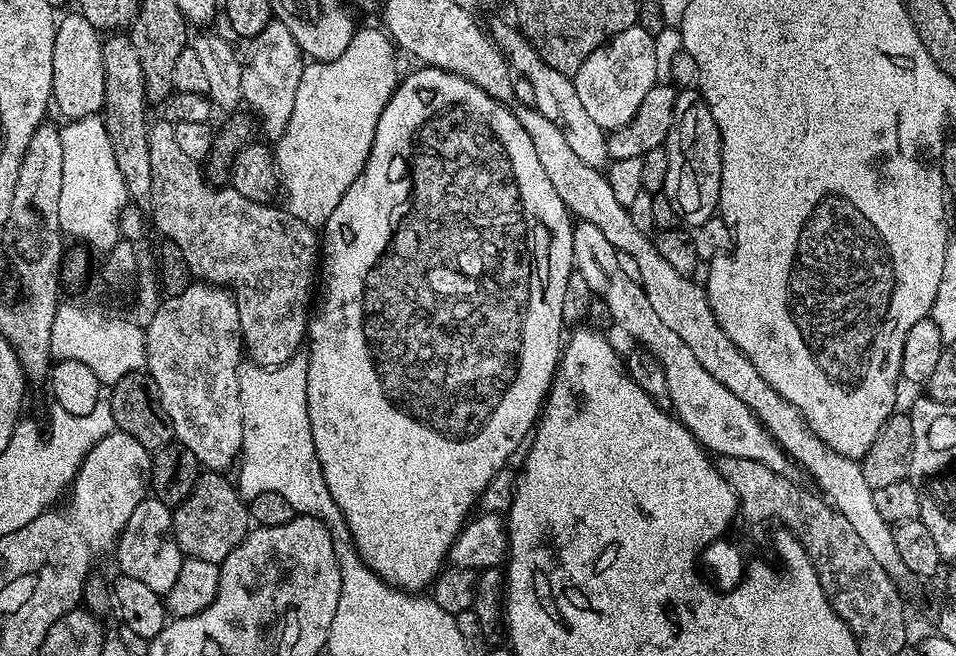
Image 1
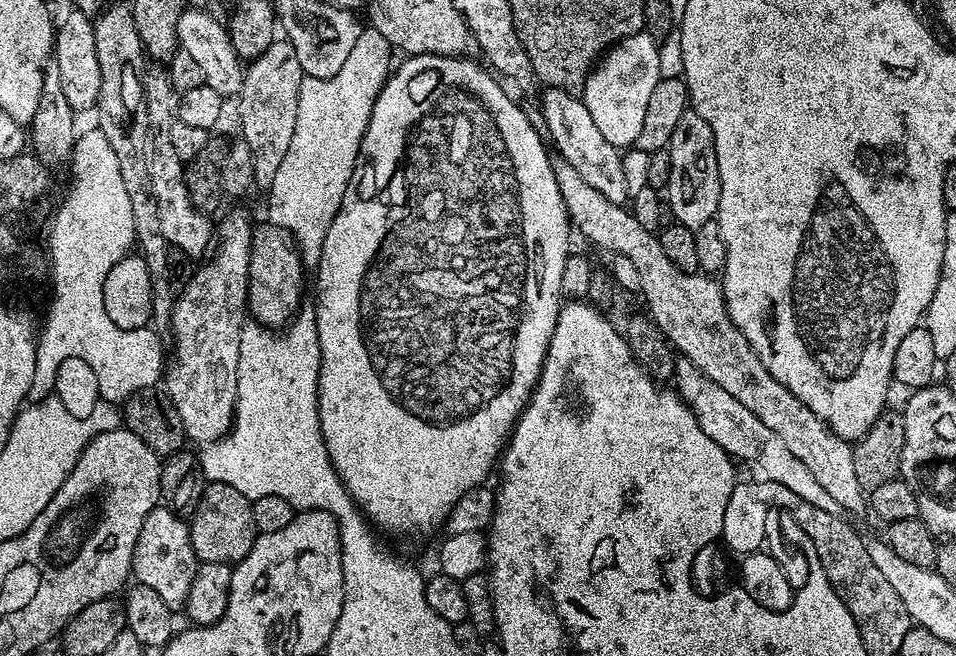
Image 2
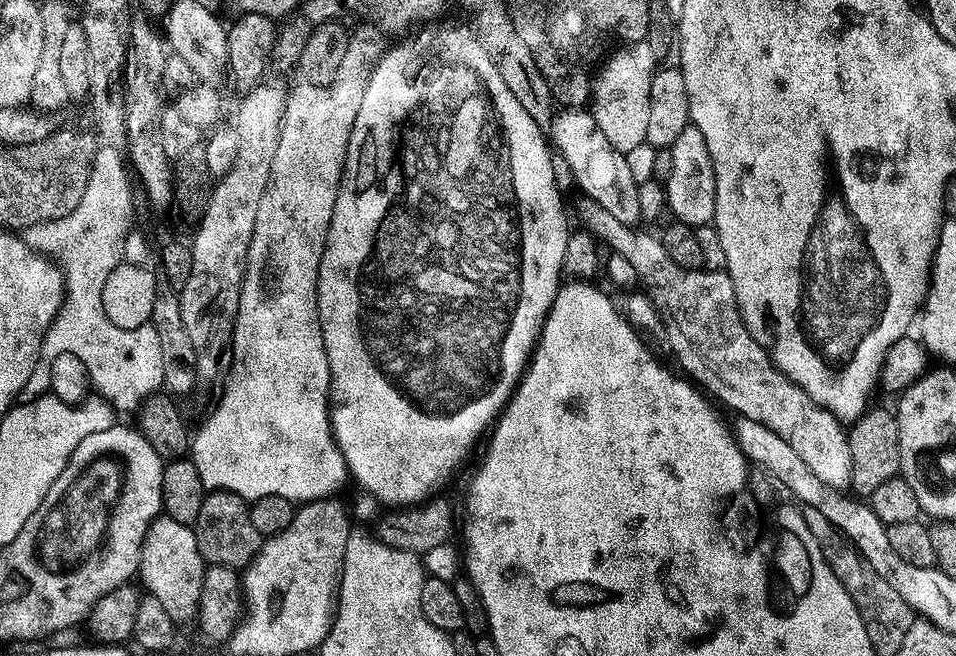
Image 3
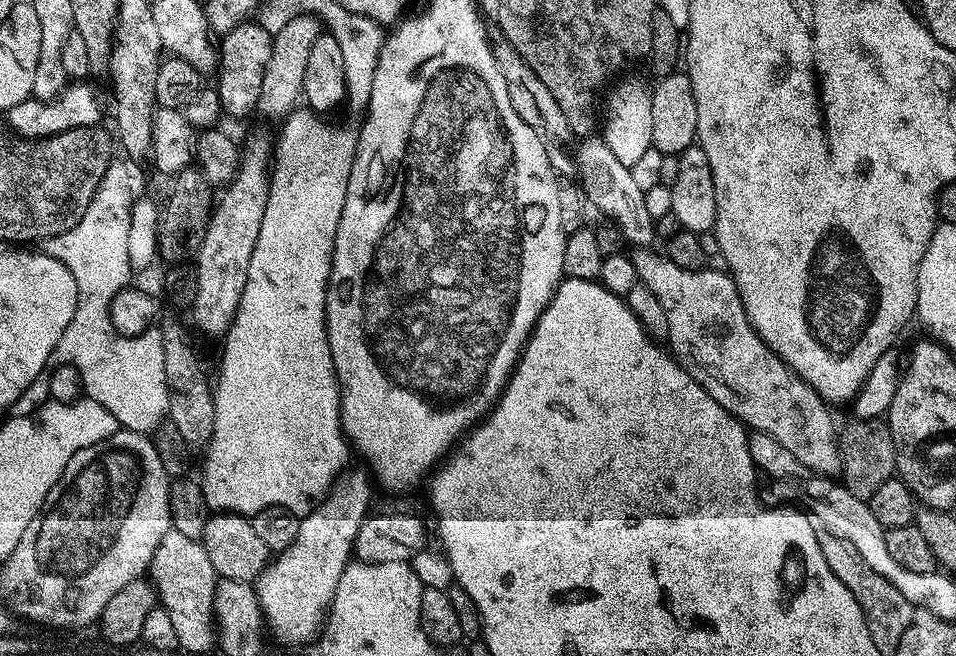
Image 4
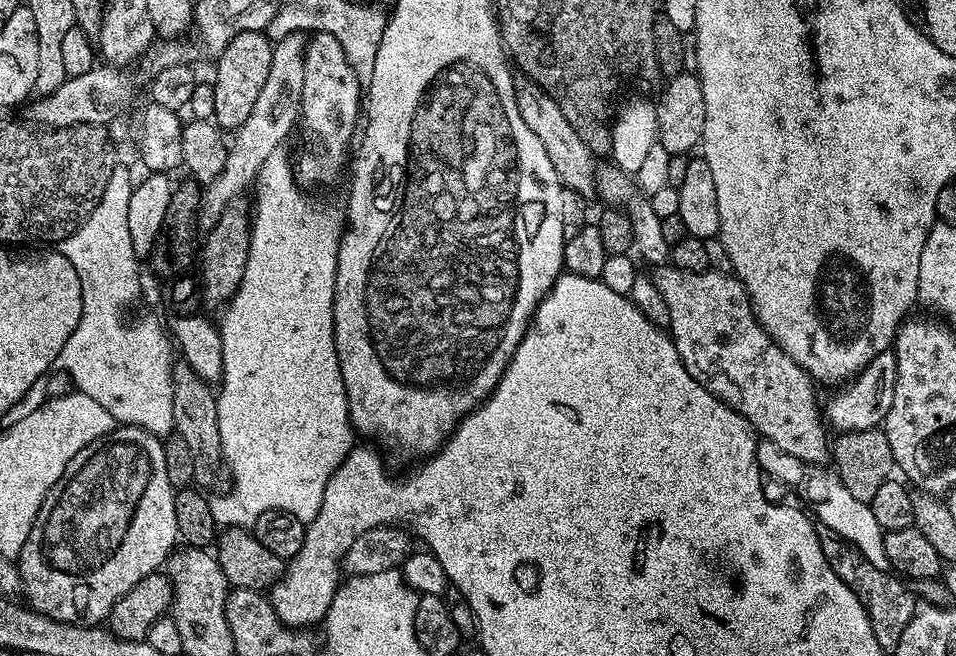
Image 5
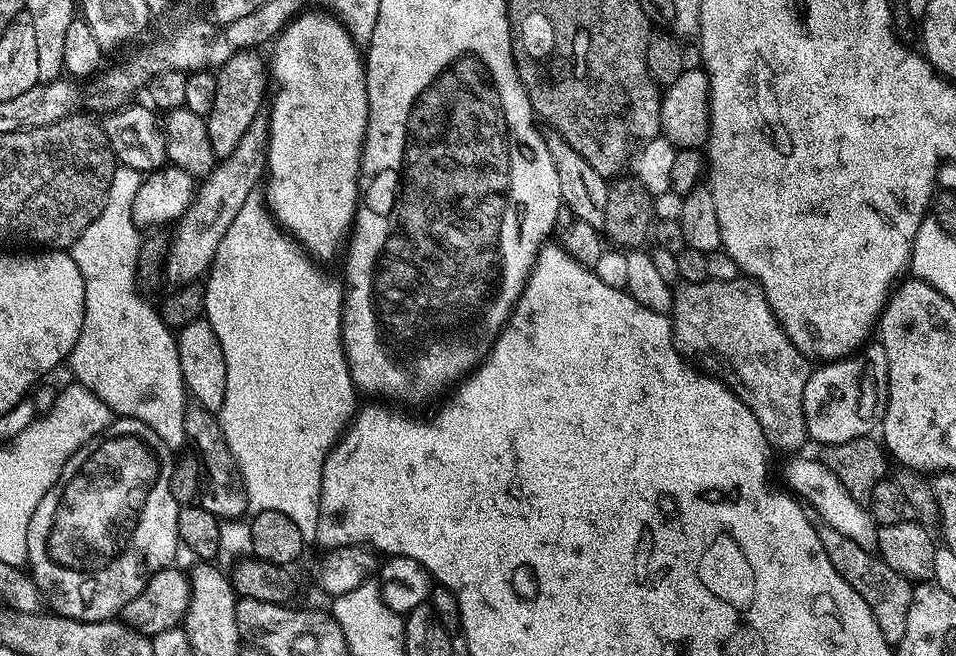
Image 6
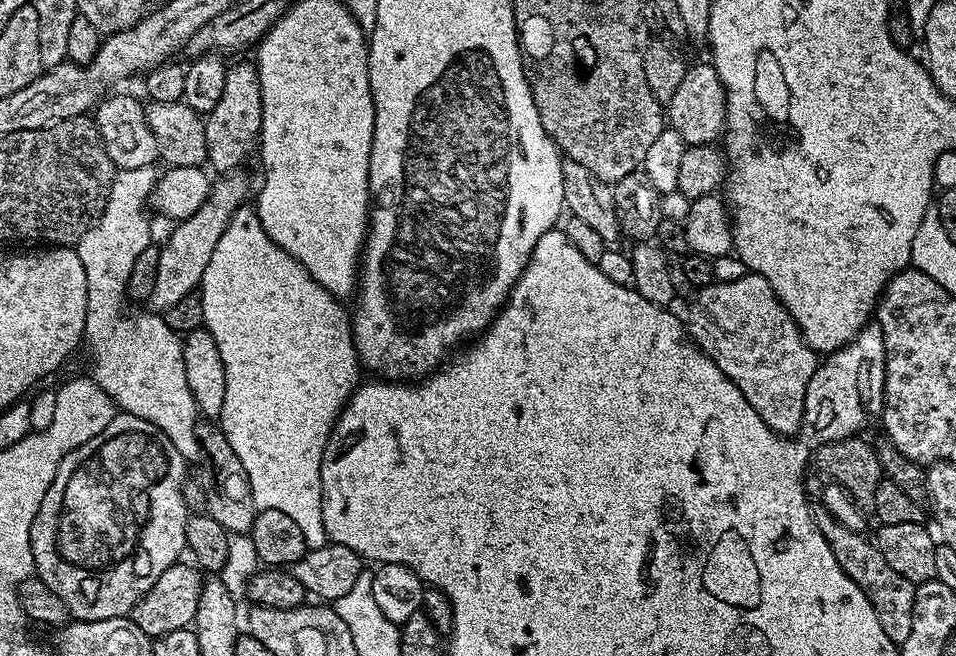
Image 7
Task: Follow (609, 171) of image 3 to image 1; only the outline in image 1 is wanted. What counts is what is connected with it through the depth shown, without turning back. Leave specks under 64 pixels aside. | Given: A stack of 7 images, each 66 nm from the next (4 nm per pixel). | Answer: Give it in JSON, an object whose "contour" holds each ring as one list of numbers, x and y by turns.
{"contour":[[509,24,494,25,493,28,490,28,490,35,496,46,504,53,504,58,508,61,513,73,517,77,524,76,525,82,532,87,533,101,531,100,531,103,536,111,546,118,550,118,550,122,554,122,554,126,558,126,564,131,564,137,570,150,574,150,574,154,578,154,578,158,582,158,582,162,586,162,586,166,599,170,607,169,610,157,606,132,595,125,593,119,586,114,585,107,582,106,573,84,573,77,554,70,554,66,546,66,546,62,542,62,542,58,536,53,532,43,524,37,519,27]]}

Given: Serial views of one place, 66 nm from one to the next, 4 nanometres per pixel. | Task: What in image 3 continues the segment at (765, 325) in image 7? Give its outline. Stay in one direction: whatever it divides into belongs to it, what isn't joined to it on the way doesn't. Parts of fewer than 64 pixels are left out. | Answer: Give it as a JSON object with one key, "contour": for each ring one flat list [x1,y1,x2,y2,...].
{"contour":[[584,202,580,216,584,219,583,227,603,247,605,244,608,250,622,254,622,258,634,266,643,291,665,323,671,355,685,368,683,371,717,401,720,399,726,407,733,408,737,417,774,430,774,434,778,434,782,442,787,442,798,453,798,458,810,466,810,471,826,482,826,486,851,489,850,446,845,425,834,414,818,406,806,390,779,372,768,349,757,342,750,330,746,330,727,271,691,272,678,266,678,262,666,254,659,235,651,236,648,232,639,232,639,227,618,222,618,218,596,203]]}

